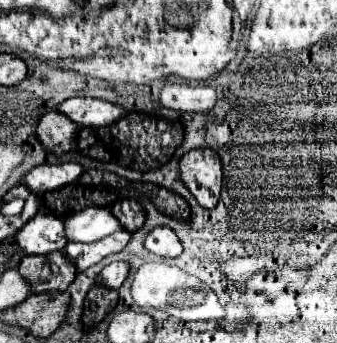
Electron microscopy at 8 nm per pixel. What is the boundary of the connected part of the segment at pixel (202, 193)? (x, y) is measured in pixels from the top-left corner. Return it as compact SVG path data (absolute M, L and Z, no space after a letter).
M194 149L180 159L180 179L200 207L214 209L222 187L220 157L212 149Z

